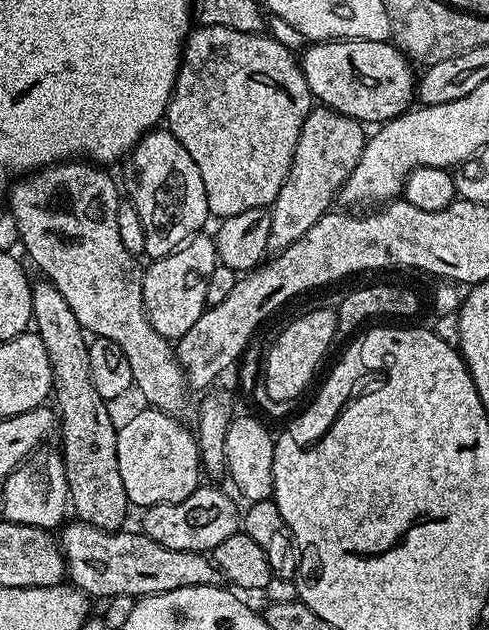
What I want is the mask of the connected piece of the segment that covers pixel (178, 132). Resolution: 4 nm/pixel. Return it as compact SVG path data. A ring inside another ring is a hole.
M199 26L188 35L187 42L183 45L183 56L179 60L179 73L171 91L171 101L167 104L165 128L166 131L175 135L177 142L181 142L181 146L185 146L185 150L189 150L189 158L193 158L193 162L197 162L197 170L201 170L201 182L205 182L207 211L212 217L232 216L241 214L241 210L267 208L274 204L277 194L289 174L289 166L293 162L293 150L297 150L301 126L305 126L305 118L311 113L312 107L313 97L305 82L305 74L296 53L286 49L270 35L229 30L225 26L209 26L208 28Z

